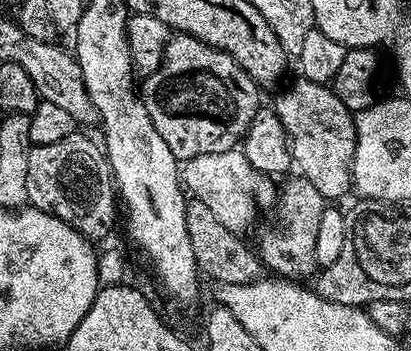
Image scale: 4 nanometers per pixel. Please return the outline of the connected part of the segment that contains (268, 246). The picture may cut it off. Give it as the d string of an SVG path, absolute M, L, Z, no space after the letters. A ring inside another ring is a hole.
M292 174L283 181L284 184L284 204L292 208L285 214L284 228L277 232L264 232L260 236L260 248L258 255L260 263L265 269L277 272L280 276L285 276L285 281L300 282L303 276L311 277L317 271L318 265L314 258L314 241L318 238L318 221L326 207L326 201L322 194L307 180L299 174Z

